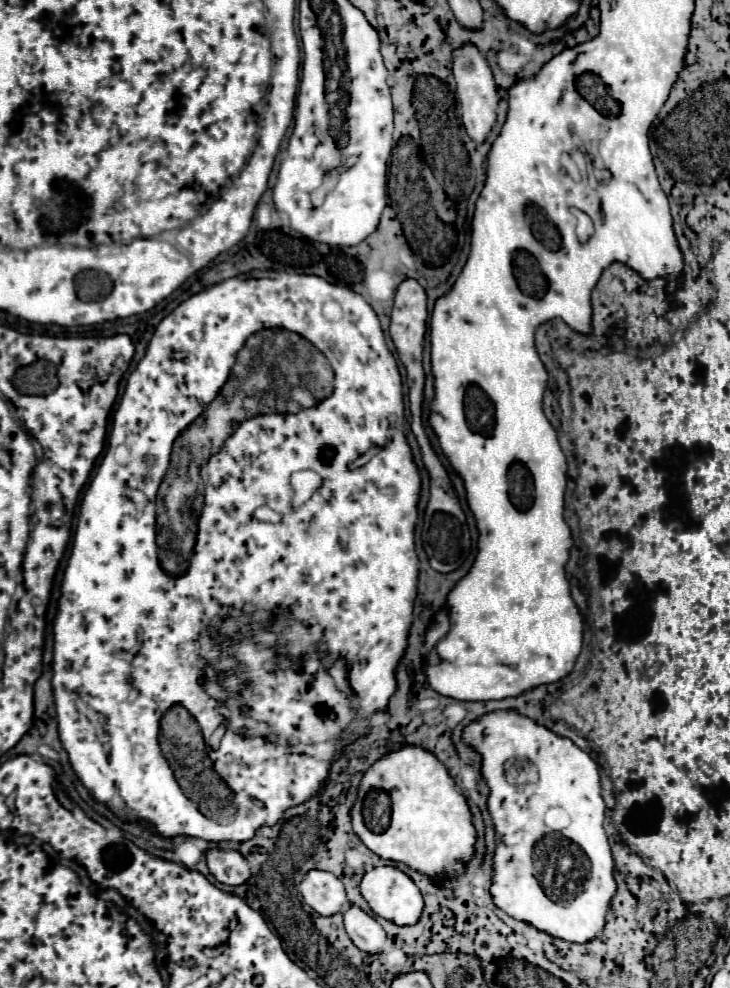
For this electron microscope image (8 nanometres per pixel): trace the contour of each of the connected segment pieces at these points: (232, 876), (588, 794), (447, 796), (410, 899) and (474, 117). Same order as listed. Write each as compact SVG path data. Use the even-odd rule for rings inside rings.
M208 849L206 863L210 873L224 885L242 885L250 879L250 867L242 853L226 849Z
M498 709L498 711L490 711L484 713L480 719L470 721L464 729L462 729L462 741L472 747L480 757L482 757L482 779L488 785L488 813L492 817L492 825L494 829L500 829L500 839L496 849L494 849L494 857L492 857L492 885L490 885L490 895L496 907L500 907L504 913L508 913L510 917L518 919L518 921L526 921L530 925L534 925L540 931L550 933L552 937L560 937L566 939L570 943L586 943L590 939L594 939L606 925L606 915L610 913L610 901L614 897L616 891L616 881L614 881L614 861L612 861L612 853L610 853L610 845L604 833L604 799L600 795L600 775L598 775L598 765L590 759L590 755L586 751L582 751L580 747L574 745L572 739L568 737L560 737L554 731L546 729L544 725L538 725L536 721L532 721L530 717L520 715L516 709ZM522 765L534 765L538 779L534 781L524 781L522 775L518 773L518 769L522 769Z
M402 745L400 749L382 755L374 765L370 765L370 769L364 773L358 785L358 799L354 801L354 809L350 809L350 817L354 833L358 833L358 837L370 851L380 855L382 859L402 861L408 867L430 875L434 881L456 875L464 867L464 863L470 861L474 853L476 829L470 821L472 817L464 795L456 789L456 783L446 771L444 763L438 757L434 757L434 753L418 745ZM384 795L388 797L386 809L378 801L378 797Z
M382 865L382 867L374 867L374 869L366 871L360 881L360 893L376 915L380 915L396 925L414 925L420 919L420 913L424 907L422 893L416 887L416 883L404 871L400 871L398 867L392 867L392 865Z
M464 43L462 47L454 49L452 75L456 79L456 99L458 99L460 109L462 109L462 123L466 127L468 135L476 143L484 143L486 135L490 133L490 129L496 121L496 105L498 105L498 93L496 93L492 69L476 45Z

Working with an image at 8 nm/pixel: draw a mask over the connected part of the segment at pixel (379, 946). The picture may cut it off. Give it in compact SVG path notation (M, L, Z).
M348 905L344 911L344 927L346 933L350 935L352 943L368 953L380 953L386 949L388 937L384 929L368 915L364 913L358 905Z

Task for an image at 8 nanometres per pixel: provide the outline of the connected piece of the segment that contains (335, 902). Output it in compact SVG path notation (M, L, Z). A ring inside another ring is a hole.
M320 869L306 873L306 877L300 881L300 893L306 897L306 903L324 917L342 911L348 901L342 881Z

